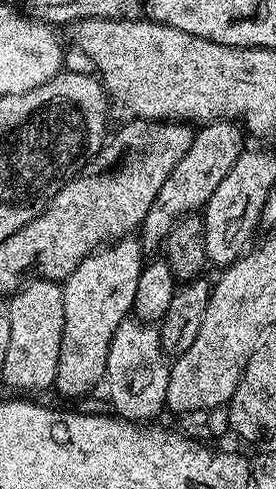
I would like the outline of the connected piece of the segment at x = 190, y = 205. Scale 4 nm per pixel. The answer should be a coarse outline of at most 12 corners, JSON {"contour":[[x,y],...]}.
{"contour":[[234,121],[197,130],[142,226],[163,246],[181,217],[203,210],[245,152]]}

